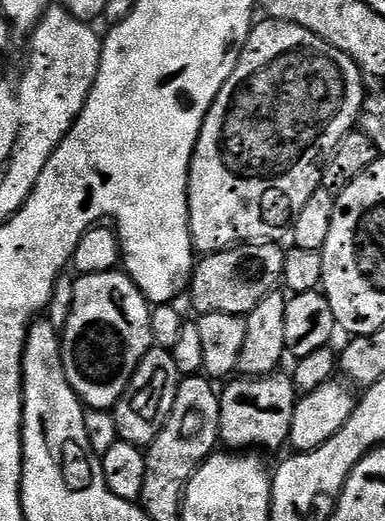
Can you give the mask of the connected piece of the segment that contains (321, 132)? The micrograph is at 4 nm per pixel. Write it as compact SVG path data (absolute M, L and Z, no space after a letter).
M264 19L261 25L260 22L253 24L230 79L226 79L222 91L218 91L202 123L192 152L192 165L188 169L188 226L192 236L192 247L197 254L221 253L222 250L230 249L233 245L245 243L268 243L276 239L280 229L287 230L295 222L302 207L306 207L306 199L310 199L310 195L314 195L314 191L321 188L322 162L326 155L336 148L336 144L346 134L353 132L354 126L362 116L362 110L365 108L363 107L364 81L366 82L365 74L360 72L354 59L338 51L338 47L326 43L326 39L314 35L314 31L306 31L306 27L298 27L294 23L271 19Z

